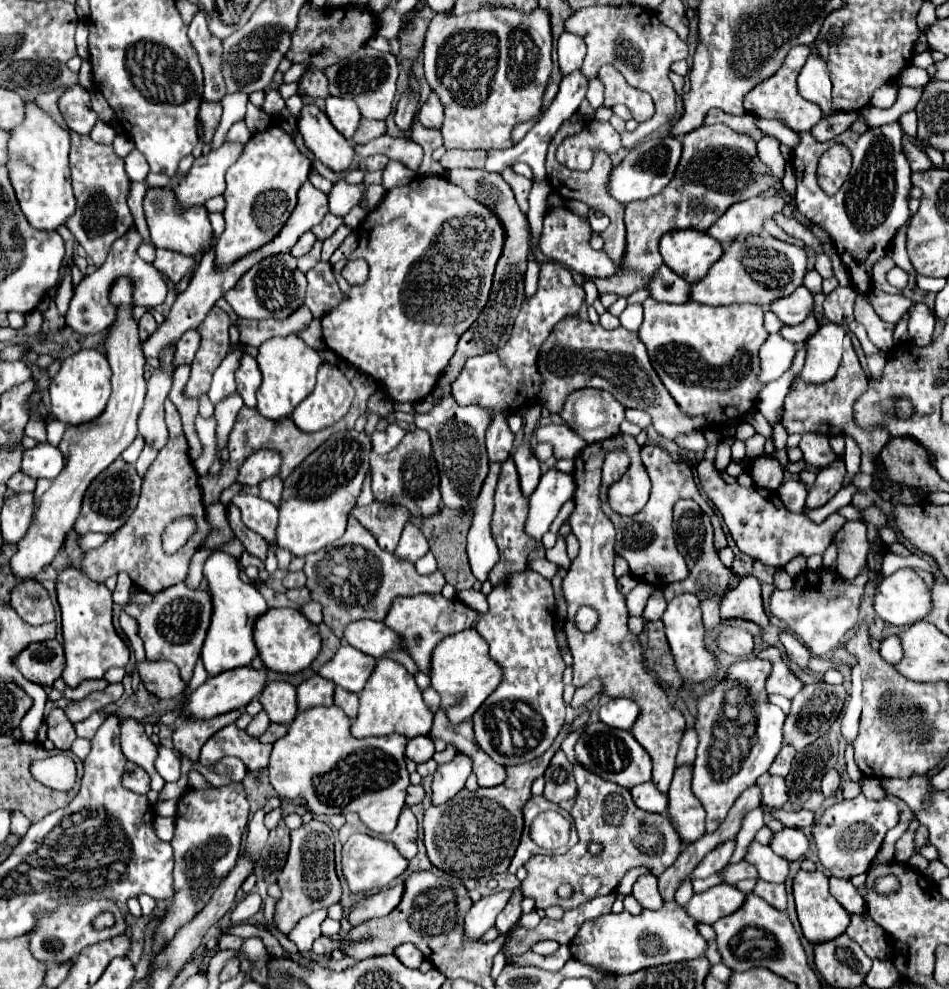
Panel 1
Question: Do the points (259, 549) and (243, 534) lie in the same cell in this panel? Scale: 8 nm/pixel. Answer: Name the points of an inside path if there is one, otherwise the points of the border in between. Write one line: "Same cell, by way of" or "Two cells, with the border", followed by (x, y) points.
Same cell, by way of (250, 544)

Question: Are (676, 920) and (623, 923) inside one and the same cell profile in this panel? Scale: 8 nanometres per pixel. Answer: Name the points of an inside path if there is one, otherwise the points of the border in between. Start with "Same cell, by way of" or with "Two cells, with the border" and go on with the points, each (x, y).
Same cell, by way of (650, 922)

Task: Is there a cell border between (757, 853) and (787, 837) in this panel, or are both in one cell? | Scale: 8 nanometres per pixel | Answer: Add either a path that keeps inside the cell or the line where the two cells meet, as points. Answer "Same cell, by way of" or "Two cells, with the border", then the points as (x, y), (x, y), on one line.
Two cells, with the border (769, 845), (769, 847), (772, 848), (772, 850), (778, 856), (781, 856), (782, 858), (789, 860), (791, 863)

